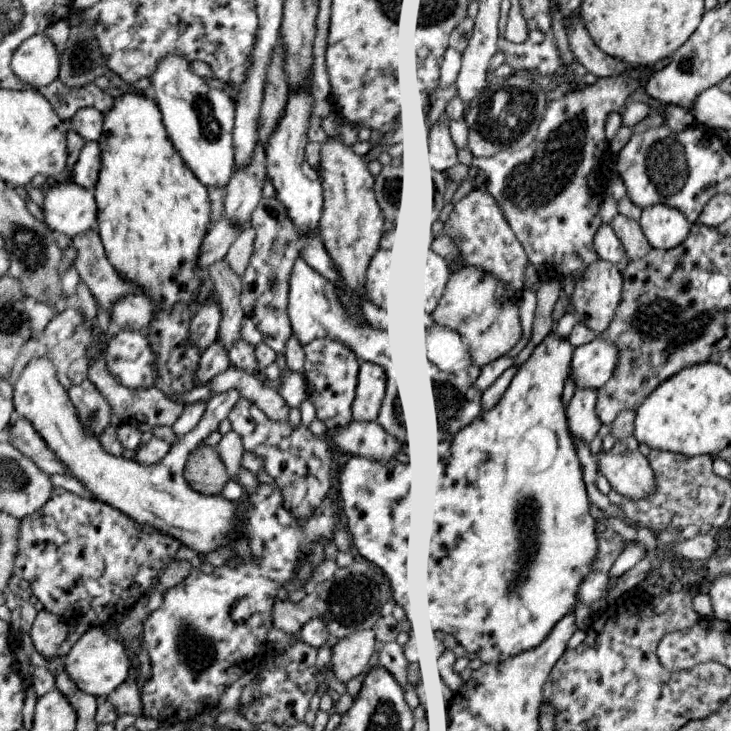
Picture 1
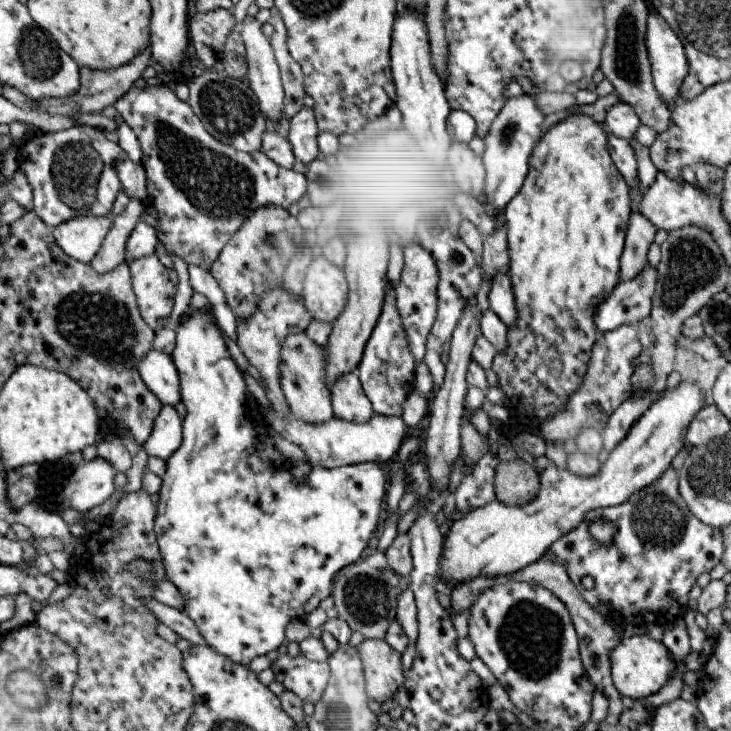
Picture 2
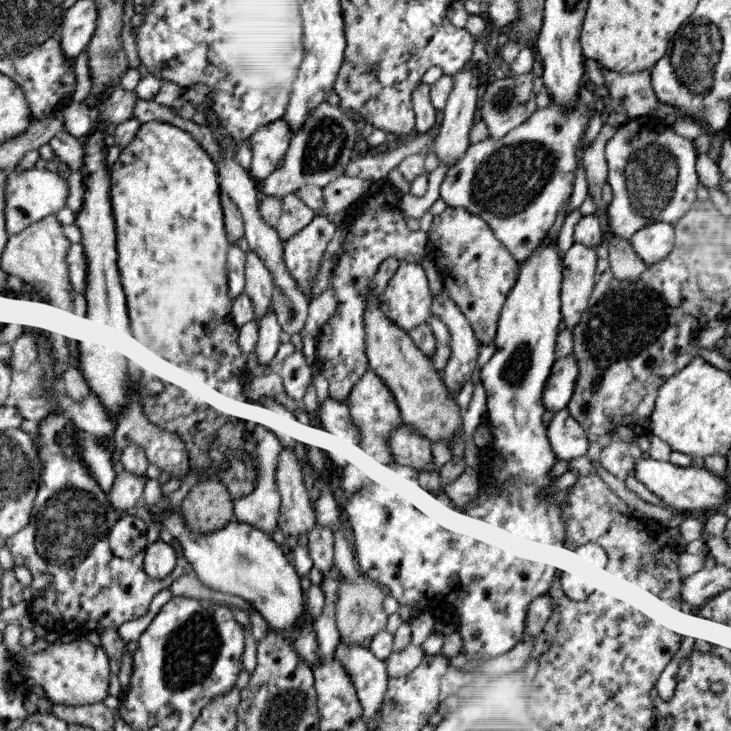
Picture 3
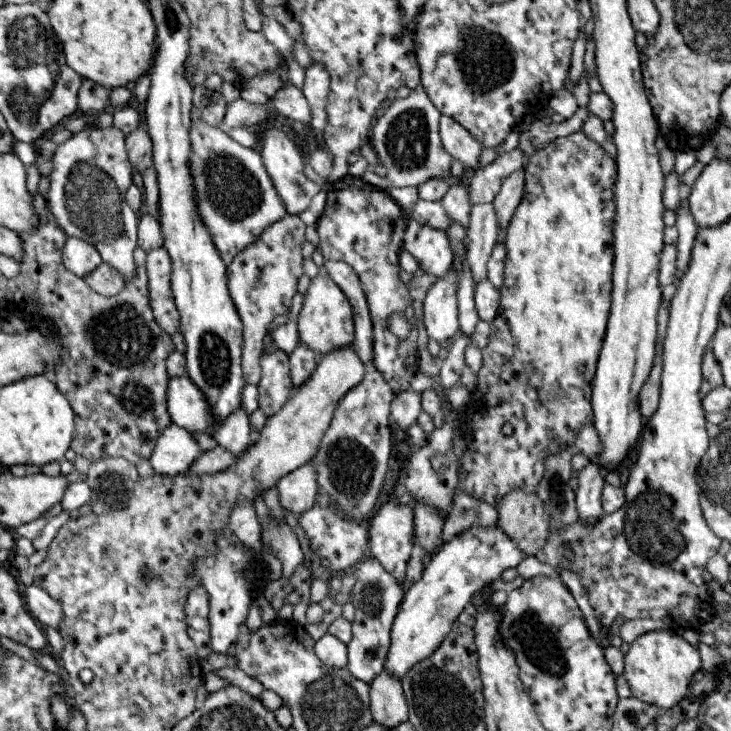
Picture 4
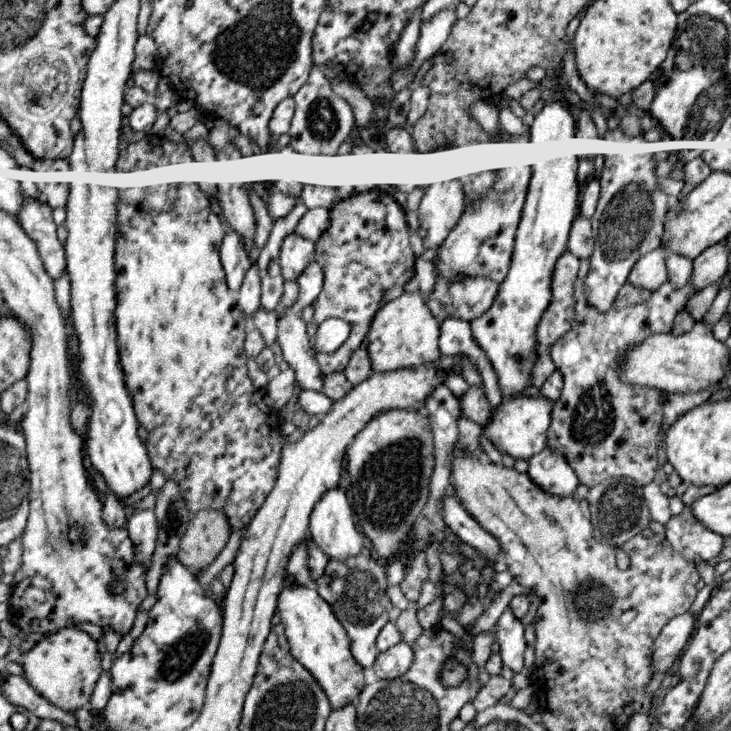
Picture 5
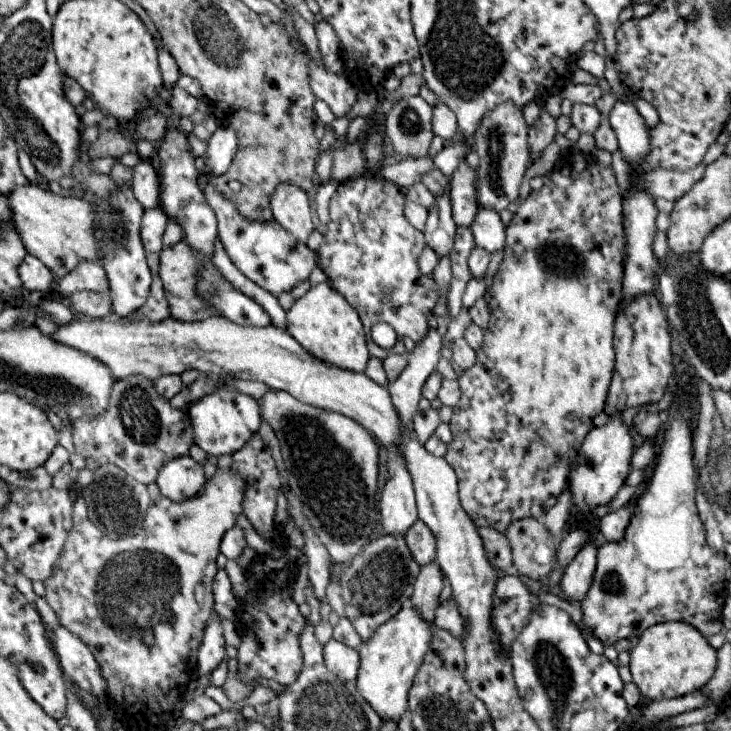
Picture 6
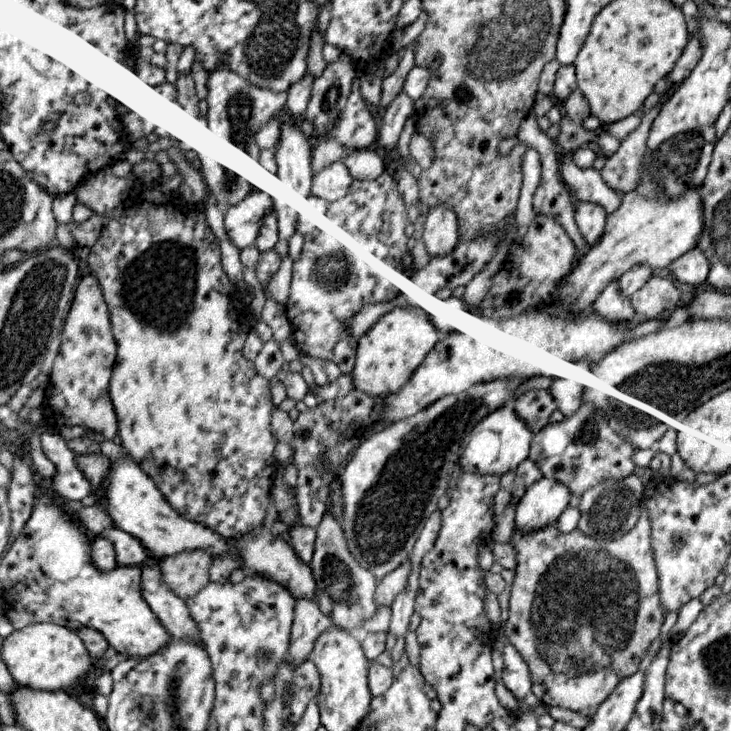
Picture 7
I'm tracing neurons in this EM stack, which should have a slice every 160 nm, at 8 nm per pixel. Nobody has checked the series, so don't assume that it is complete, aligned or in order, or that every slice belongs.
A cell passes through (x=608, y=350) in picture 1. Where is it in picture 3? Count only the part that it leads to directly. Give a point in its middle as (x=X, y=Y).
(x=559, y=389)

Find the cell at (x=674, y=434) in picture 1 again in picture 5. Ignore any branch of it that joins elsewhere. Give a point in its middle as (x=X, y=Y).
(x=712, y=447)

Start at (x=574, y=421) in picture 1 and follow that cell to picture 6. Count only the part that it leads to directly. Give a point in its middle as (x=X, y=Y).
(x=183, y=479)

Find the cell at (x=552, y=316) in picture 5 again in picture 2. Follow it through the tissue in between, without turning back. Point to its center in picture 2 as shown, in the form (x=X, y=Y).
(x=151, y=282)

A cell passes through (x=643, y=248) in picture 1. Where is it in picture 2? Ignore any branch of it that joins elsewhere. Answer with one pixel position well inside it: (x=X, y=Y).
(x=113, y=251)

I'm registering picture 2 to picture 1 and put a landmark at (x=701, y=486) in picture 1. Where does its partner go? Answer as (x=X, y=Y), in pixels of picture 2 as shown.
(x=38, y=486)

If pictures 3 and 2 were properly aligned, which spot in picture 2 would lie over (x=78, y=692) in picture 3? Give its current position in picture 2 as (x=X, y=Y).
(x=649, y=685)

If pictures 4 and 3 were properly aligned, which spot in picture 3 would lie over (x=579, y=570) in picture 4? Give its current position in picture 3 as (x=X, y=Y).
(x=148, y=578)

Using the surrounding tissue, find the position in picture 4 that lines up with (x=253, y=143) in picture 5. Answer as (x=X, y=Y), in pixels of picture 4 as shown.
(x=477, y=153)

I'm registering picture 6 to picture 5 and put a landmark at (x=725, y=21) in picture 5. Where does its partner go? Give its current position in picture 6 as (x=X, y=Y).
(x=5, y=23)

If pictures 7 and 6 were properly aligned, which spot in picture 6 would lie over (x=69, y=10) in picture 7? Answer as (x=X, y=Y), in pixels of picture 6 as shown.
(x=668, y=23)

